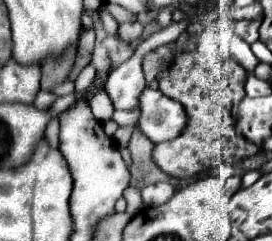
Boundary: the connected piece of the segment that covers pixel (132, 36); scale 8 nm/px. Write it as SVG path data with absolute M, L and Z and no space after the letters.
M132 22L132 24L122 24L120 28L118 28L118 34L120 34L120 38L124 40L124 42L134 42L134 40L138 40L140 36L142 36L142 24L140 22Z

